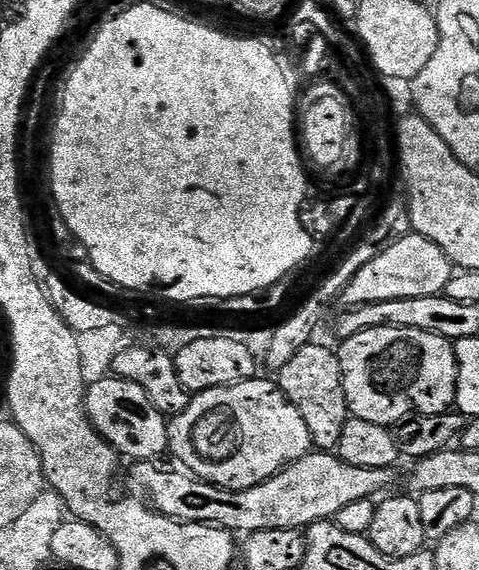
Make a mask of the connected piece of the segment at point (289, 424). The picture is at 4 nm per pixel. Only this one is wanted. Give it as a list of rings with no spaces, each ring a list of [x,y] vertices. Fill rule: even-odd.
[[[256,378],[233,386],[194,393],[189,406],[185,406],[181,414],[170,417],[167,425],[167,447],[170,455],[185,462],[185,466],[189,466],[189,470],[193,470],[197,478],[225,490],[249,490],[273,478],[282,468],[288,468],[293,462],[300,460],[312,451],[313,445],[309,428],[305,426],[305,418],[301,418],[297,406],[289,402],[278,383],[274,379]],[[217,406],[233,408],[235,460],[229,464],[211,466],[195,460],[189,446],[189,430],[201,424],[207,416],[213,416]]]

